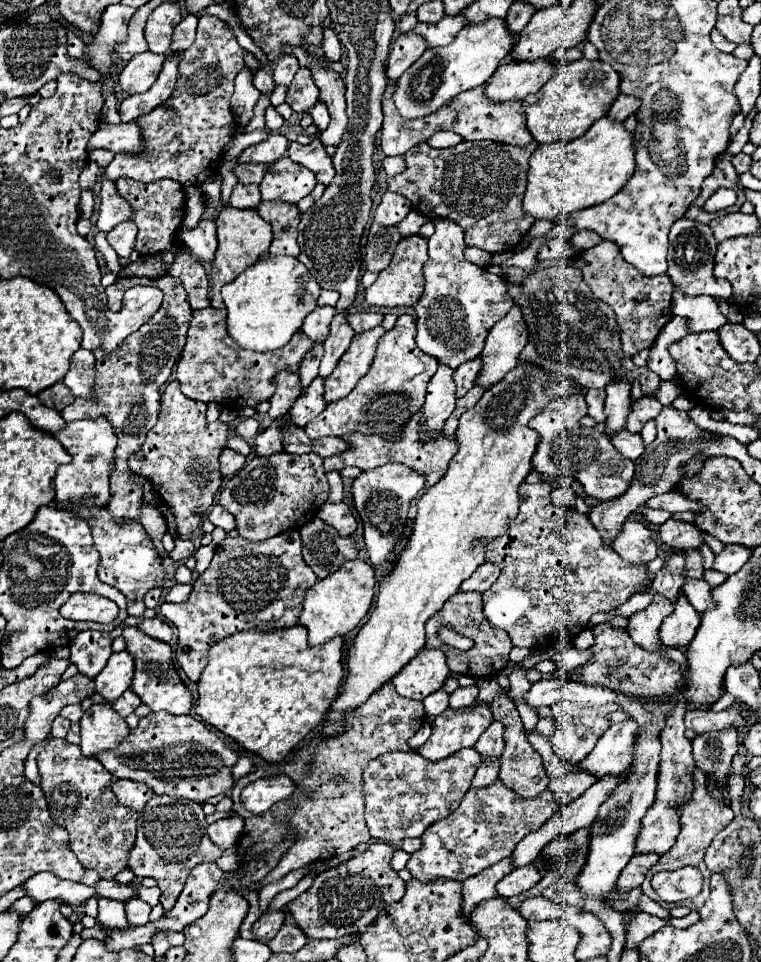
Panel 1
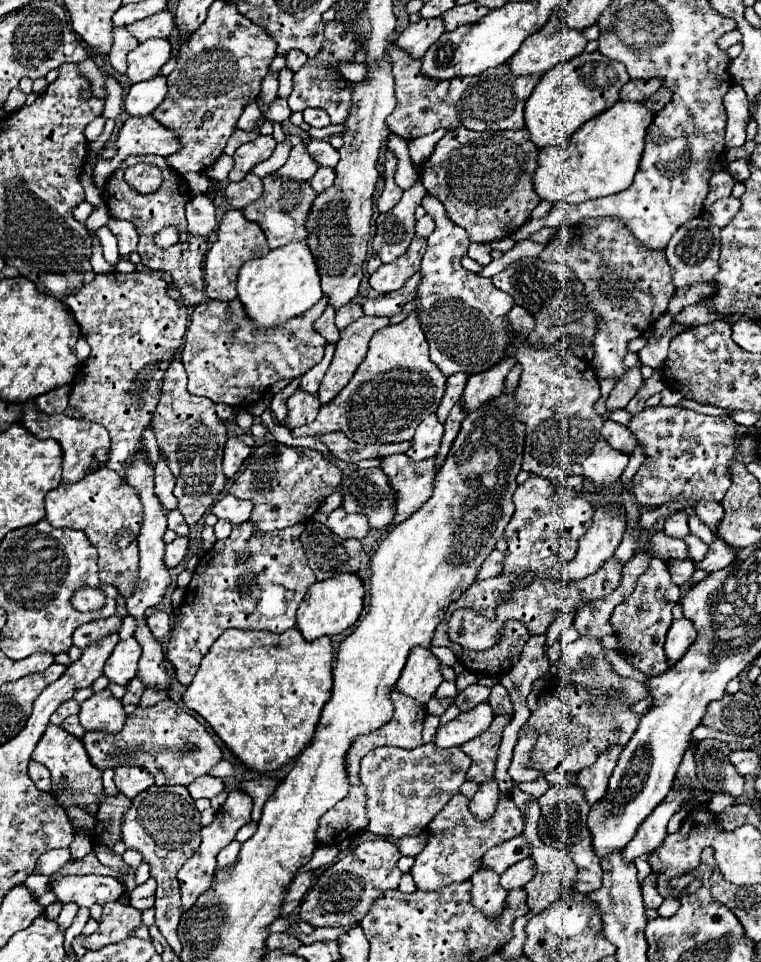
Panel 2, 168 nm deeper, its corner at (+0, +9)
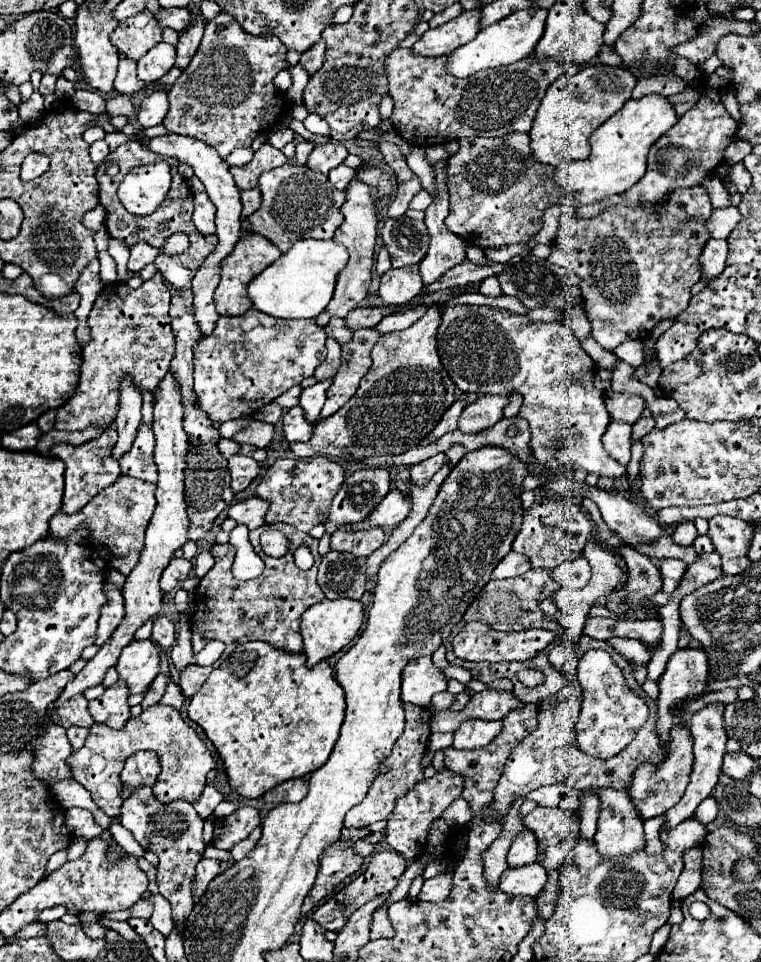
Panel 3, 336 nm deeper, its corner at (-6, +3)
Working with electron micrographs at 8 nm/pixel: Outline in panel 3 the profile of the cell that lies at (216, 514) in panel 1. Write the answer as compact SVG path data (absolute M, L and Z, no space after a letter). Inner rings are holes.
M250 497L250 499L244 499L244 501L234 503L228 509L228 517L234 519L236 523L246 525L252 531L252 529L258 529L260 525L264 525L264 515L266 515L268 507L270 507L268 501Z

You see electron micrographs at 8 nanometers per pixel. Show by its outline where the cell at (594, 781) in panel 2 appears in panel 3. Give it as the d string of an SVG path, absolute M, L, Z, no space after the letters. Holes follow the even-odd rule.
M600 787L598 797L600 797L600 815L598 815L598 831L596 831L594 841L596 841L600 855L626 857L626 855L632 855L634 851L642 851L644 849L642 819L636 815L634 805L630 801L630 795L626 795L624 789Z

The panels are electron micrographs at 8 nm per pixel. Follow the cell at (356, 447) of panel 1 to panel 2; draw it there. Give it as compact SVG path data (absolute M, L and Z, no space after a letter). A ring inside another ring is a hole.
M388 455L382 459L382 465L396 491L396 515L392 525L398 525L430 499L436 477L434 457L412 465L406 455Z

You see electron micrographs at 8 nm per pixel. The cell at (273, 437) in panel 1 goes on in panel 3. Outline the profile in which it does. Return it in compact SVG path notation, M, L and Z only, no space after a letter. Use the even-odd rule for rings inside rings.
M330 379L328 381L318 381L310 389L302 391L302 395L300 395L300 407L304 409L306 421L316 423L320 419L320 411L322 411L322 405L324 405L324 399L326 399L330 383L332 383Z

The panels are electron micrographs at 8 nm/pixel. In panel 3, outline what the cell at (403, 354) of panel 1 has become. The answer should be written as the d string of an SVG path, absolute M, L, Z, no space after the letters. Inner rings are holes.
M432 305L408 329L382 335L372 349L372 367L362 377L354 397L334 415L320 419L310 441L290 443L296 457L328 455L354 461L370 455L398 455L416 447L438 425L456 393L456 385L438 357L438 325L440 311Z

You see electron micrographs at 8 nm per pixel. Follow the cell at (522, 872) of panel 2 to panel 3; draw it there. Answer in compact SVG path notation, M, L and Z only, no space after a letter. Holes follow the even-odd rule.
M530 863L526 867L506 869L500 879L500 891L508 895L530 895L536 897L546 883L546 869L540 863Z

